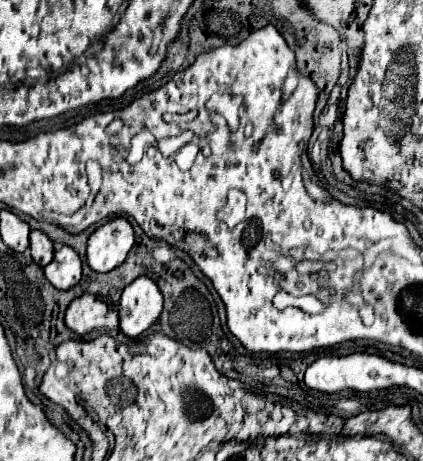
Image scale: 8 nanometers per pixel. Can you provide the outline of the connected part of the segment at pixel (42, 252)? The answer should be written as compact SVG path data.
M30 232L30 252L32 252L32 260L44 268L48 262L52 262L54 256L54 246L50 242L50 238L44 232Z

